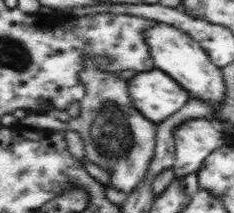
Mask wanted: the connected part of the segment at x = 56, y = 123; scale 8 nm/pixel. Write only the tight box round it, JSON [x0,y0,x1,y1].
[19,53,156,195]

